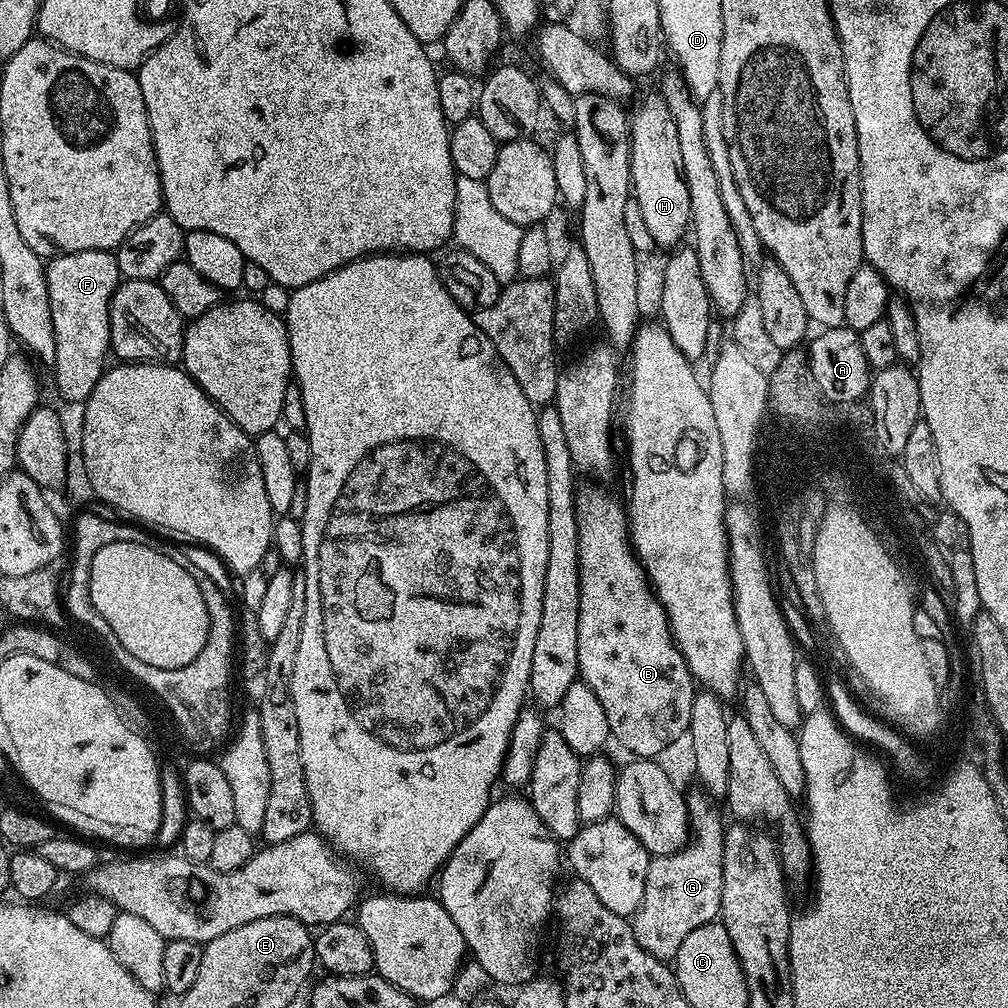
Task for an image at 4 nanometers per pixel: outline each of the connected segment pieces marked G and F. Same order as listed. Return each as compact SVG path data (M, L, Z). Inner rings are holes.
M703 790L688 792L688 818L690 839L688 847L669 856L649 859L646 870L646 890L642 894L640 909L631 917L634 938L654 958L665 962L675 961L678 946L698 926L713 923L722 906L722 850L726 820L720 817L713 797Z
M82 250L81 252L66 252L63 256L54 256L47 261L46 264L46 290L50 298L50 318L54 322L54 362L50 366L52 372L52 380L56 383L56 392L68 404L83 405L84 401L94 390L94 386L100 380L100 376L106 370L106 364L100 359L110 352L110 302L114 298L116 288L122 283L122 277L118 270L118 262L115 255L111 251L103 252L102 250Z

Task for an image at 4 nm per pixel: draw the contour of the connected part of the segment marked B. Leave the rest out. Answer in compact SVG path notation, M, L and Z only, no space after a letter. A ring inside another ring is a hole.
M588 488L579 493L576 498L576 522L578 526L578 558L580 559L580 609L578 610L578 670L579 679L594 692L594 698L602 704L602 710L606 710L606 722L608 731L613 741L617 740L626 751L632 752L636 758L656 758L664 752L676 739L687 733L690 726L690 706L694 704L694 698L698 691L698 685L692 678L692 672L688 669L688 663L676 640L672 636L672 628L668 625L668 615L664 612L660 599L649 581L640 559L636 557L636 551L632 548L630 529L628 527L628 514L623 503L620 504L608 492L600 488Z

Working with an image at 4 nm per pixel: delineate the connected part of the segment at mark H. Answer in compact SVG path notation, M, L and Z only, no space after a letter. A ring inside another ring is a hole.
M656 90L646 93L640 100L640 109L630 116L630 174L631 195L641 207L642 219L650 230L655 247L660 250L675 249L692 223L690 190L682 174L678 126L674 126L674 118L670 118L664 97Z

